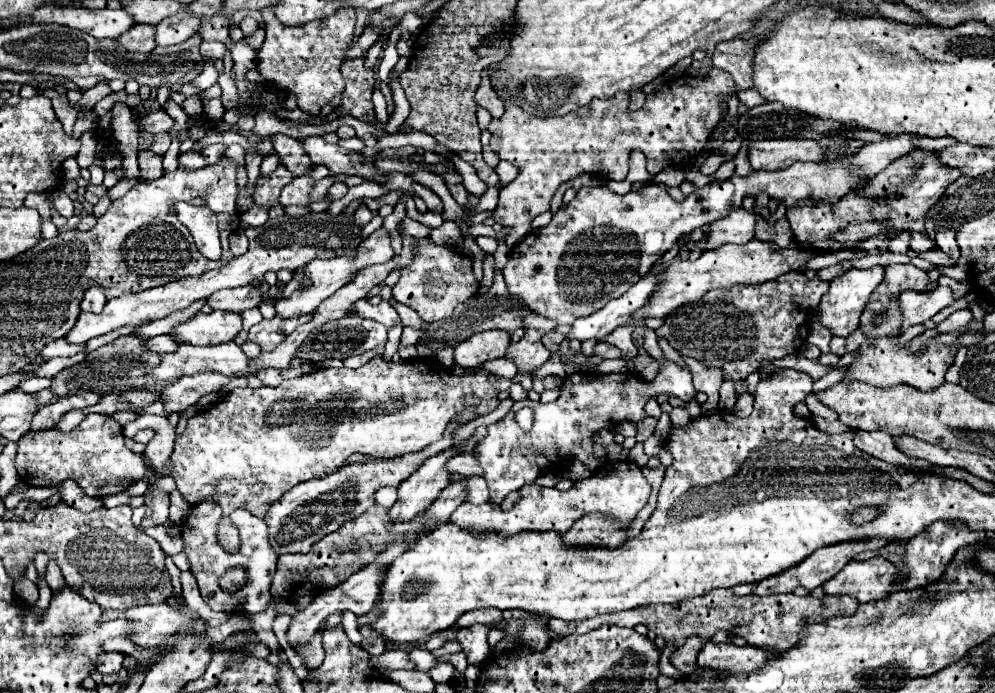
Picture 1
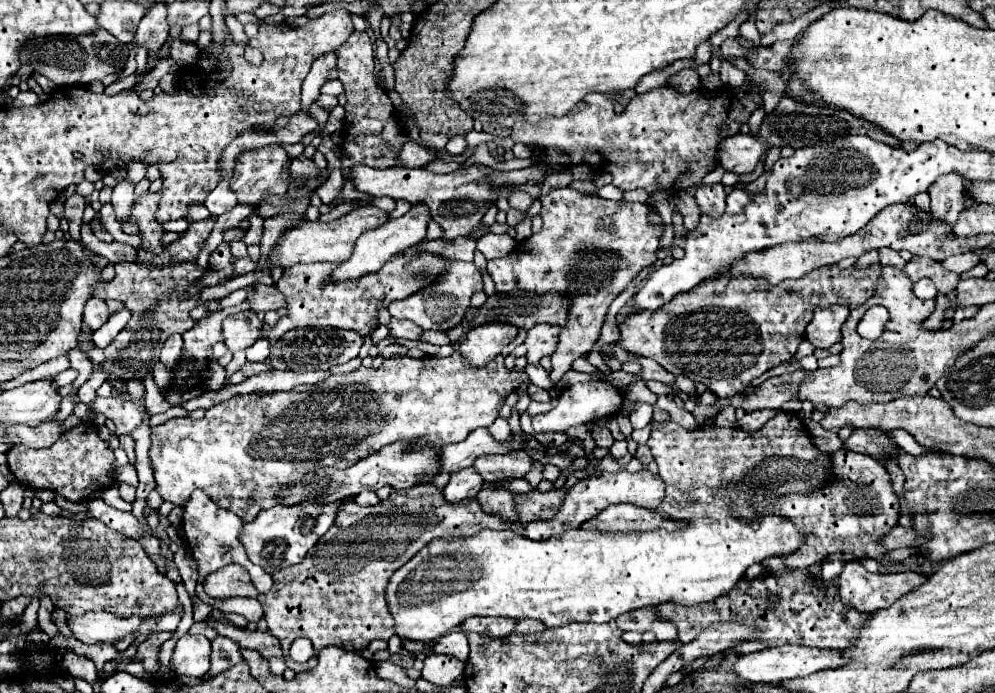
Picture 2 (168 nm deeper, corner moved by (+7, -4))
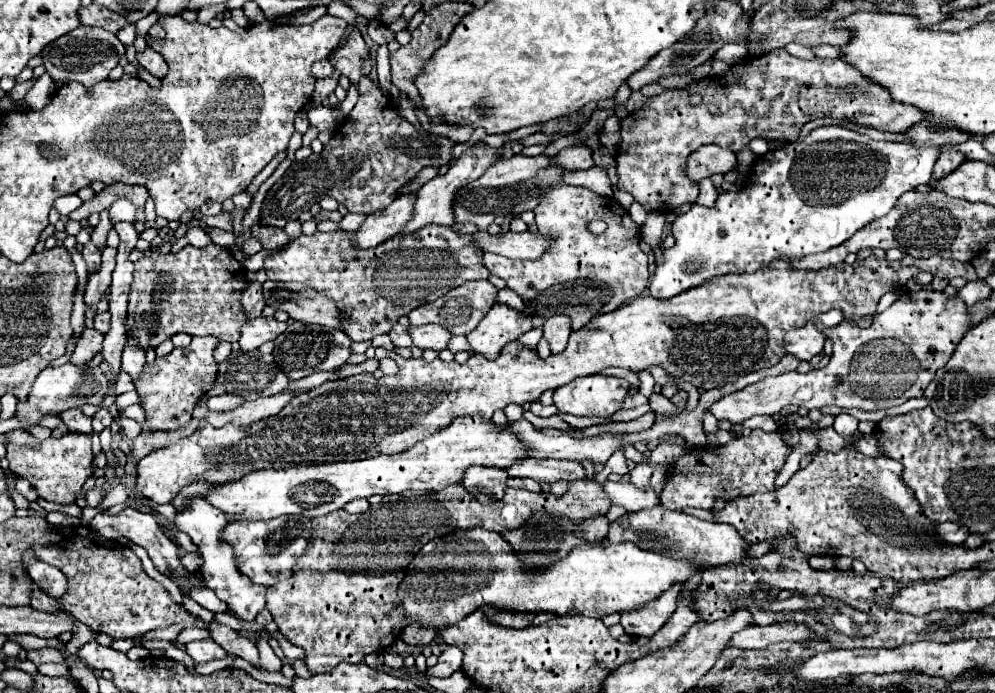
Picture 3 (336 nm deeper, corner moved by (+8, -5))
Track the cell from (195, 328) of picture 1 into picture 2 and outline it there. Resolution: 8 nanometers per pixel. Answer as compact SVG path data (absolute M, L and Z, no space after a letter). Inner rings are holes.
M239 312L231 314L223 320L223 336L225 344L231 352L245 350L261 338L263 322L255 312Z

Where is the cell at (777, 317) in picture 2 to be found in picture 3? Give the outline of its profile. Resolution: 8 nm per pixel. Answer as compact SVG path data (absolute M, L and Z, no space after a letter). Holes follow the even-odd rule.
M870 255L868 259L856 259L854 265L840 263L824 267L820 271L796 271L790 269L790 259L778 259L772 261L768 267L758 269L756 273L714 277L712 281L706 281L696 289L688 289L688 293L680 293L672 299L636 297L634 301L618 307L616 311L592 319L592 323L588 323L578 333L572 333L566 349L562 353L550 355L548 359L540 359L536 351L524 347L520 341L508 343L500 351L496 361L488 361L482 355L472 355L464 365L456 361L444 363L440 359L426 363L424 359L404 359L402 355L394 353L394 361L398 363L396 375L382 375L380 379L376 379L372 373L362 373L348 379L326 381L316 389L292 397L292 401L280 411L280 415L266 417L264 421L256 421L248 427L228 423L216 429L208 421L200 421L200 429L196 429L192 435L186 435L168 447L154 449L140 459L138 489L154 503L170 503L176 493L190 483L206 481L212 487L218 487L222 483L238 481L240 477L248 475L248 465L252 465L254 469L282 469L284 465L318 465L332 461L368 459L384 453L400 453L412 447L416 441L426 439L428 435L450 425L456 417L482 415L484 419L492 419L494 411L504 409L510 403L524 405L538 401L538 397L546 389L558 389L576 377L596 375L606 367L622 367L636 373L648 369L650 365L658 365L666 373L680 377L702 391L724 387L726 383L738 381L746 373L776 365L786 355L784 335L788 331L804 327L806 321L816 319L820 313L826 313L830 309L844 311L844 317L872 315L876 313L878 301L884 293L904 287L912 277L922 271L932 273L940 279L978 279L972 263L946 261L942 257L914 259L910 255L904 255L900 261L880 261Z

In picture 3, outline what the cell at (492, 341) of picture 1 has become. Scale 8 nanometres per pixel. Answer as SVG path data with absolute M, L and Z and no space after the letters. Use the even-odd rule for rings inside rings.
M496 303L478 327L466 335L474 353L496 359L506 343L516 341L522 333L532 329L532 317Z

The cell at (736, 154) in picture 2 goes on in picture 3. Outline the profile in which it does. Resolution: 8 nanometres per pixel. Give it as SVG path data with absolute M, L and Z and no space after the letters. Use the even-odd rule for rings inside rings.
M708 145L708 147L700 147L698 151L694 151L690 155L686 173L690 179L700 181L704 177L712 177L714 173L724 175L724 173L736 169L736 165L738 165L738 161L736 161L736 153L732 153L732 149Z

